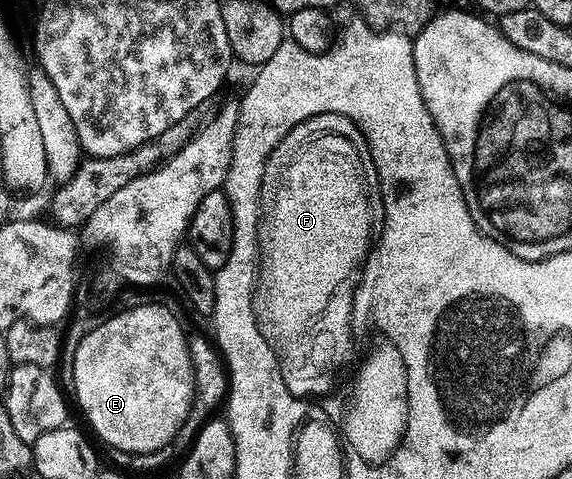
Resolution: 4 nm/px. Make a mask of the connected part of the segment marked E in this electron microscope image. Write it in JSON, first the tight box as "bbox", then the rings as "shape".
{"bbox":[70,302,196,455],"shape":[[[153,302],[148,305],[138,305],[133,308],[117,310],[118,312],[109,315],[102,322],[102,326],[86,334],[78,346],[77,353],[74,355],[74,372],[70,379],[70,384],[76,387],[76,404],[84,411],[84,416],[88,419],[90,427],[96,431],[95,439],[101,440],[104,444],[109,444],[109,449],[118,451],[132,452],[134,455],[150,454],[160,449],[167,449],[167,444],[175,441],[180,433],[180,427],[186,422],[188,411],[192,408],[192,399],[196,393],[196,378],[192,369],[192,359],[188,349],[188,338],[186,328],[180,325],[180,320],[168,308],[163,308],[159,302]]]}

